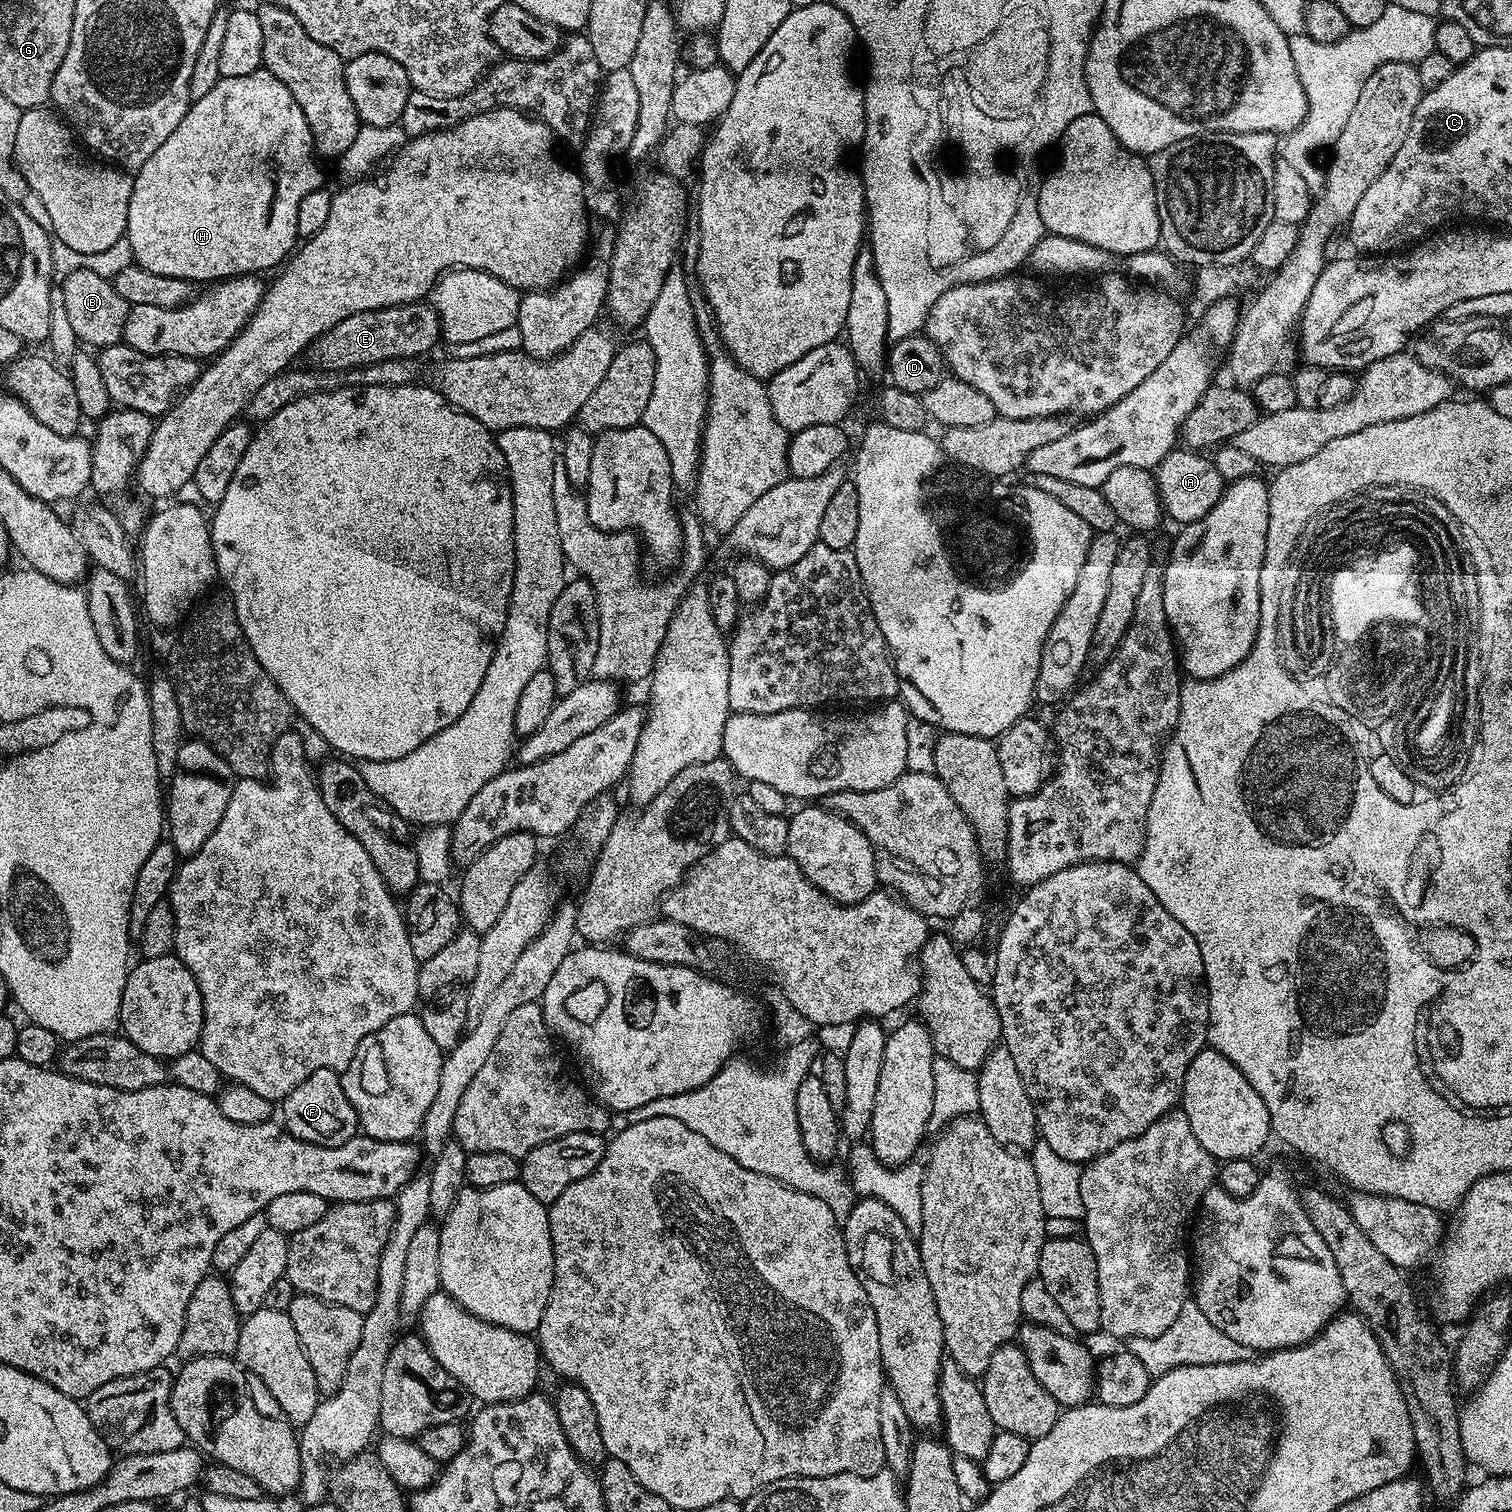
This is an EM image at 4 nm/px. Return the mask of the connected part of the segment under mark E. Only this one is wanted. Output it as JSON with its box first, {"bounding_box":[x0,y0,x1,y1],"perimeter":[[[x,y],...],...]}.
{"bounding_box":[306,303,441,373],"perimeter":[[[431,303],[399,304],[393,308],[366,310],[362,314],[350,314],[350,318],[342,318],[338,326],[323,332],[308,347],[306,357],[313,369],[346,373],[352,368],[370,366],[383,360],[421,358],[436,343],[439,345],[441,340],[440,316]]]}

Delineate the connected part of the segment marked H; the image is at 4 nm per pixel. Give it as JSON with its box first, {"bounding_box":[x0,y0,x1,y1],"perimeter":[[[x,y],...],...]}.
{"bounding_box":[126,66,325,282],"perimeter":[[[261,66],[250,74],[223,77],[216,83],[214,90],[210,90],[210,94],[202,94],[193,99],[182,122],[178,122],[174,134],[170,134],[170,138],[166,138],[166,142],[162,142],[162,146],[158,146],[158,150],[154,150],[154,154],[146,158],[141,168],[135,169],[126,233],[130,246],[133,247],[135,263],[153,271],[154,274],[169,275],[170,278],[191,282],[219,282],[234,276],[264,274],[267,268],[275,269],[283,265],[298,244],[298,205],[302,203],[302,198],[306,198],[306,194],[318,190],[325,183],[319,163],[321,164],[321,161],[317,157],[316,149],[312,147],[310,126],[306,126],[306,114],[302,114],[302,106],[294,102],[294,94],[290,94],[290,90],[286,90],[286,86],[282,86],[282,82],[274,78],[274,74],[270,74],[267,68]]]}

